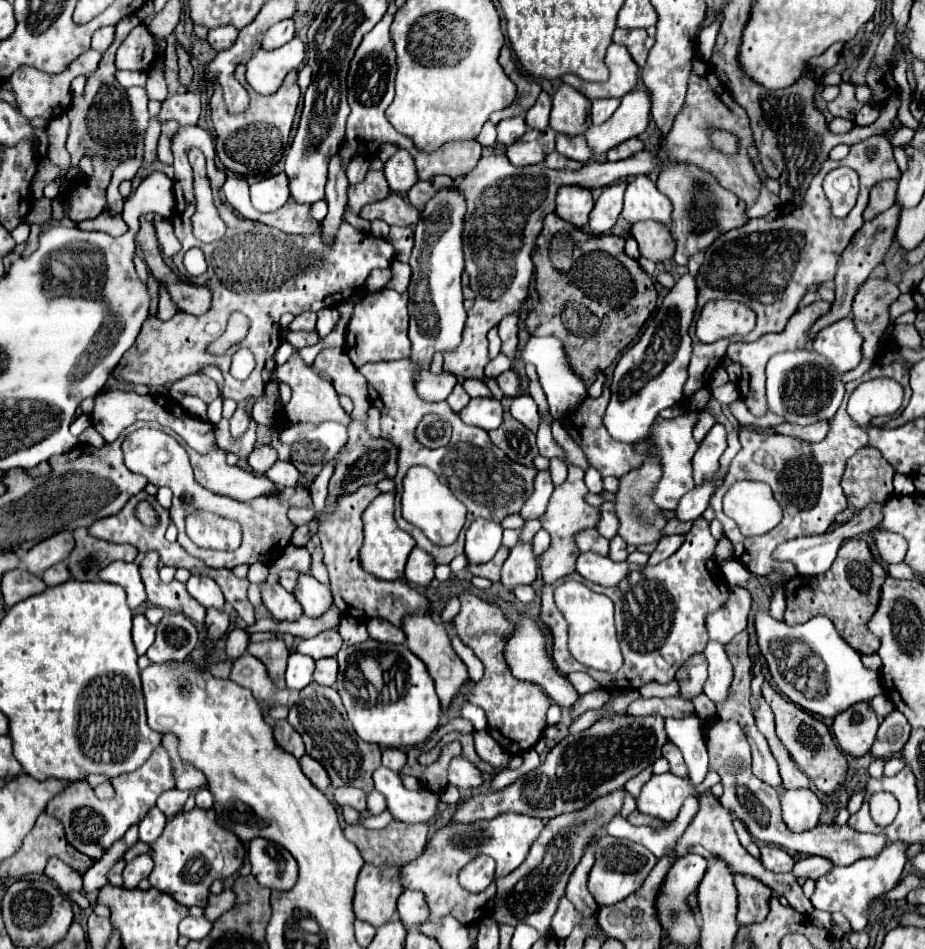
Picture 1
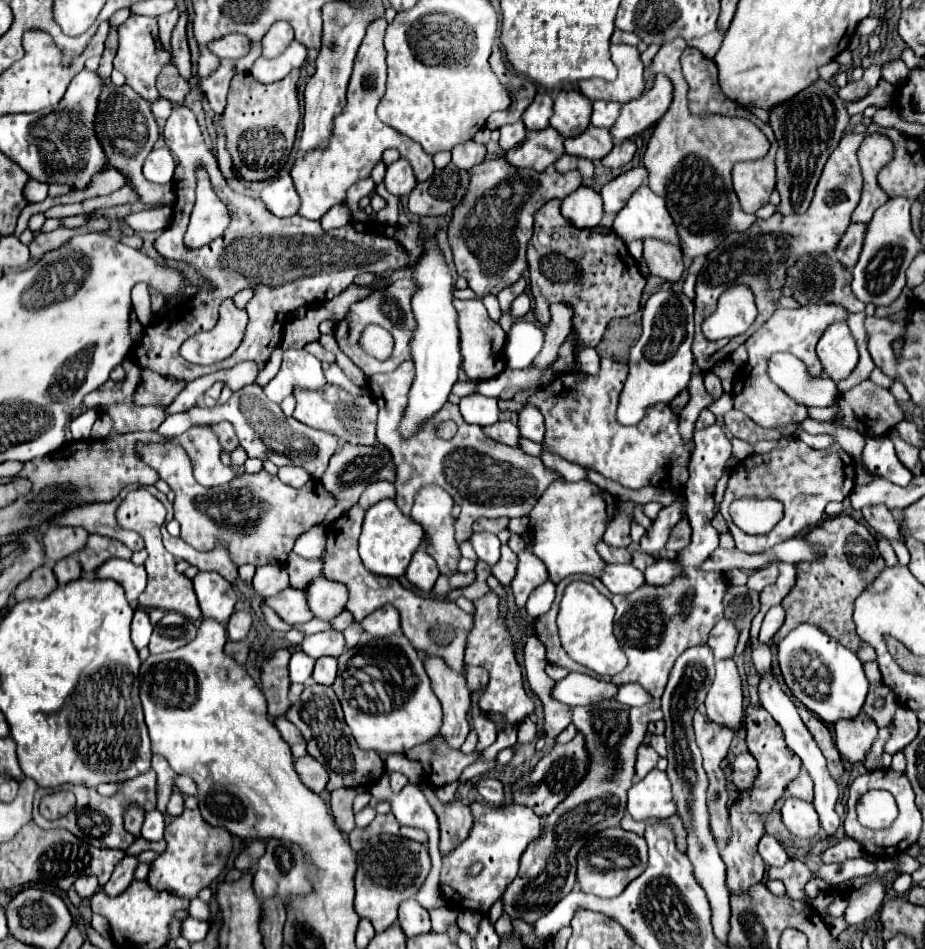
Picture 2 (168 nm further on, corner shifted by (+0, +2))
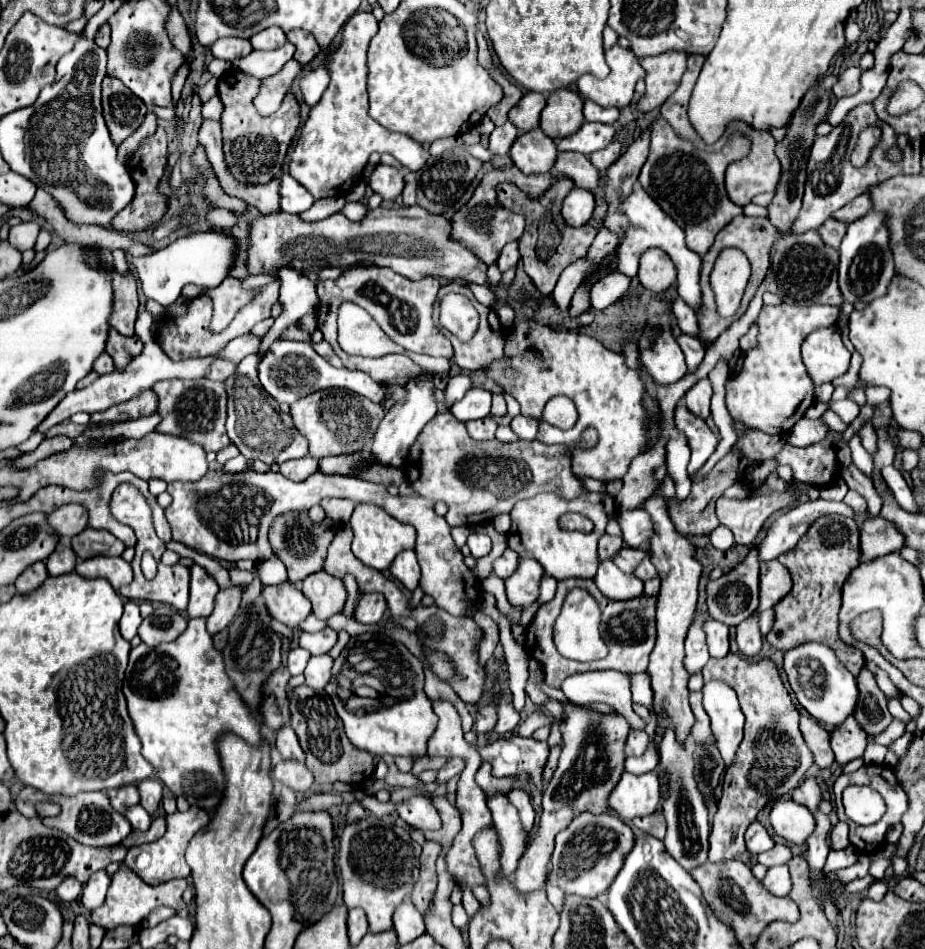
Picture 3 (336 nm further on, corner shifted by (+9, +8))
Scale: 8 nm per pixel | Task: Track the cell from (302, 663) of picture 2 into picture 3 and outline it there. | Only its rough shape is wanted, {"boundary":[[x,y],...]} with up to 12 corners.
{"boundary":[[295,647],[289,651],[287,669],[301,675],[311,653]]}

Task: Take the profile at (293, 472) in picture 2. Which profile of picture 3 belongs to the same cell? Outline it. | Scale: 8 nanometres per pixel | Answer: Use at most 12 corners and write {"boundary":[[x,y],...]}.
{"boundary":[[301,457],[281,463],[291,481],[305,481],[319,471],[319,461]]}

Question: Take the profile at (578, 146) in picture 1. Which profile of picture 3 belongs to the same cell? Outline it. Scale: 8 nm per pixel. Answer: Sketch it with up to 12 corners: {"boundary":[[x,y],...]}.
{"boundary":[[583,123],[561,141],[559,151],[591,155],[613,141],[613,127]]}

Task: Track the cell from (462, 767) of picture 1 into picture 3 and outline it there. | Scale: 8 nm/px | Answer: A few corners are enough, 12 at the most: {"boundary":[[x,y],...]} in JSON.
{"boundary":[[505,795],[489,797],[501,843],[501,873],[511,877],[529,841]]}

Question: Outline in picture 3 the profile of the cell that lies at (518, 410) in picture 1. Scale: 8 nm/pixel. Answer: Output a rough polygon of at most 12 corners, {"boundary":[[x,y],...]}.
{"boundary":[[519,415],[511,429],[519,439],[533,441],[539,421]]}

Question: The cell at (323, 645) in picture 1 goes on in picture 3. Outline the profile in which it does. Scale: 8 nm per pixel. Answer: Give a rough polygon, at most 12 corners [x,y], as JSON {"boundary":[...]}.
{"boundary":[[337,631],[301,633],[299,647],[325,655],[337,643]]}

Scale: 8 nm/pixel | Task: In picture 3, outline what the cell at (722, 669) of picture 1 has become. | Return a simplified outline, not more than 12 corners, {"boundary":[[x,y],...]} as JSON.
{"boundary":[[705,683],[703,707],[713,739],[733,765],[745,723],[737,695]]}

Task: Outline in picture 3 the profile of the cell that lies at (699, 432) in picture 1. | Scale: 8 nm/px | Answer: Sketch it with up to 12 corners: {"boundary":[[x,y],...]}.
{"boundary":[[709,379],[685,393],[685,407],[701,419],[711,415],[713,389]]}

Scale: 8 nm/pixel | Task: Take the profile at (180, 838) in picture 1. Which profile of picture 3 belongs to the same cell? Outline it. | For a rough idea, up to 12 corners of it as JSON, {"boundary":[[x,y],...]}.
{"boundary":[[199,807],[167,815],[167,833],[123,863],[149,885],[187,879],[185,849],[207,823]]}

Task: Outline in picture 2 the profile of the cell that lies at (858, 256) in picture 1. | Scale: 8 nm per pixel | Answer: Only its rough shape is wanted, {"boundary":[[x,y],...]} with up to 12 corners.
{"boundary":[[852,223],[834,255],[846,269],[858,263],[866,225]]}

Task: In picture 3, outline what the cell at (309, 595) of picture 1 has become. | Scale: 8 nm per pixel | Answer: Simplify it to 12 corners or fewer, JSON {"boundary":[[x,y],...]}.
{"boundary":[[325,571],[303,579],[317,619],[341,613],[343,581]]}

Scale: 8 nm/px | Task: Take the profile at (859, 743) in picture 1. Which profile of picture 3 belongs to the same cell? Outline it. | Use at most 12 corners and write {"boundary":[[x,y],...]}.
{"boundary":[[853,717],[831,733],[839,765],[863,757],[867,735]]}

